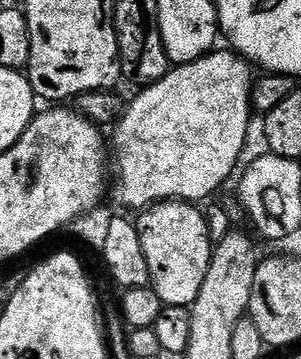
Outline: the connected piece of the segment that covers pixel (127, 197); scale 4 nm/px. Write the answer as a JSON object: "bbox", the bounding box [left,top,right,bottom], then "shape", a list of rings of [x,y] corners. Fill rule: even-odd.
{"bbox":[111,50,255,210],"shape":[[[214,50],[208,56],[199,58],[190,64],[183,64],[174,67],[159,82],[142,87],[141,92],[133,101],[128,101],[127,107],[124,109],[123,115],[115,125],[117,133],[111,136],[111,152],[115,157],[115,183],[111,188],[111,196],[118,200],[125,208],[137,208],[136,210],[144,210],[153,207],[155,202],[162,200],[184,200],[186,202],[202,202],[208,196],[216,197],[218,193],[225,187],[228,182],[229,175],[237,168],[237,159],[241,156],[241,151],[245,148],[245,139],[249,136],[249,116],[253,112],[253,85],[255,83],[254,65],[250,64],[244,56],[237,55],[232,50]]]}

